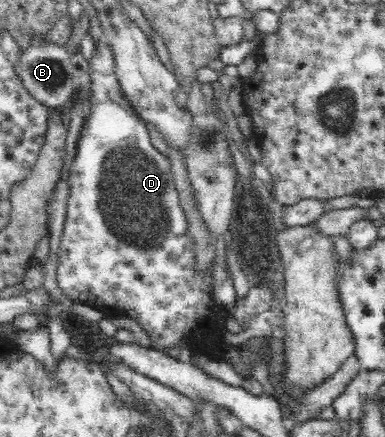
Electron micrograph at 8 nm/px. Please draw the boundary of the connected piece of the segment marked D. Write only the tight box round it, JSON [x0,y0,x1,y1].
[58,39,270,378]

